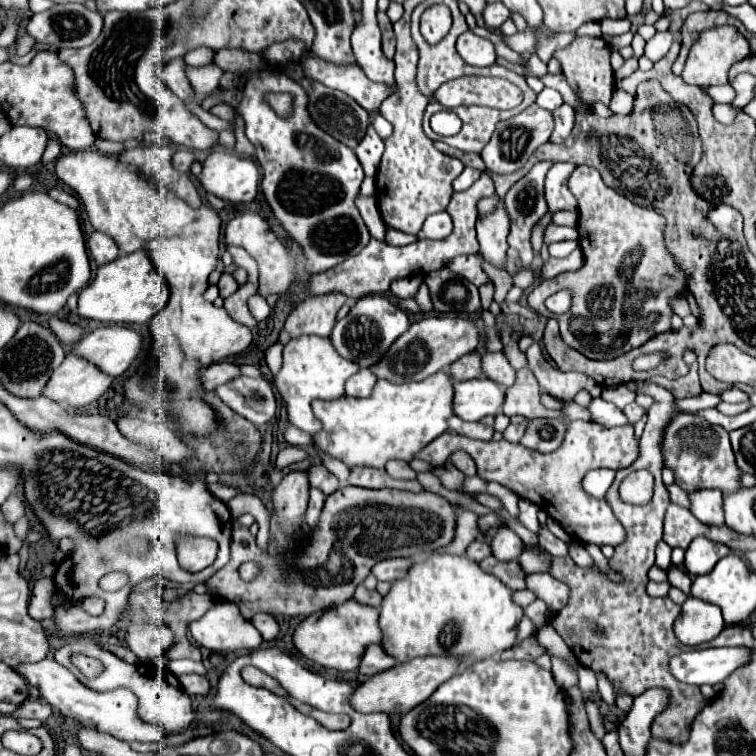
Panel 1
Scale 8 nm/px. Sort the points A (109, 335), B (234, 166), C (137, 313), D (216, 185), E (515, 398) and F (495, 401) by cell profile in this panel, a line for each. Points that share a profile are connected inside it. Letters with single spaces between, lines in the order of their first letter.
A
B D
C
E
F

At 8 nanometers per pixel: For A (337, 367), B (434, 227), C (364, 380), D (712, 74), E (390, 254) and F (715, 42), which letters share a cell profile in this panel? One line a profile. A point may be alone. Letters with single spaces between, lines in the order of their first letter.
A
B
C
D F
E

